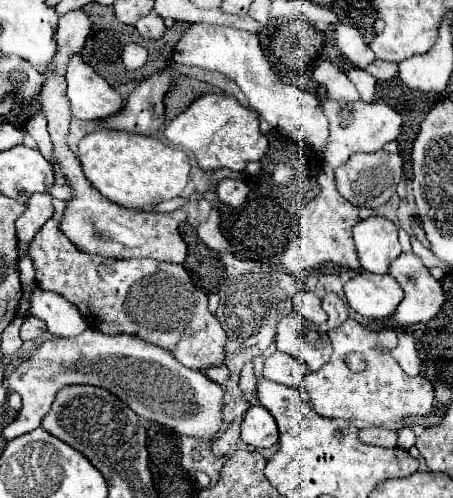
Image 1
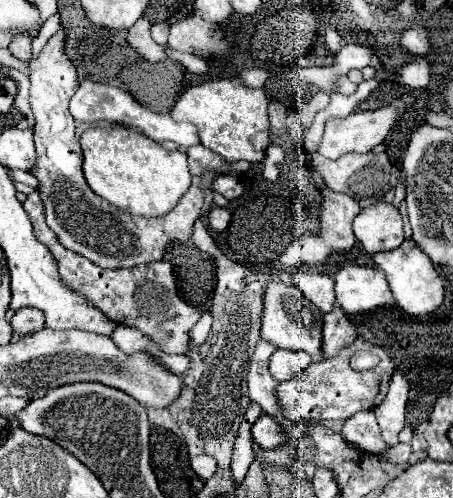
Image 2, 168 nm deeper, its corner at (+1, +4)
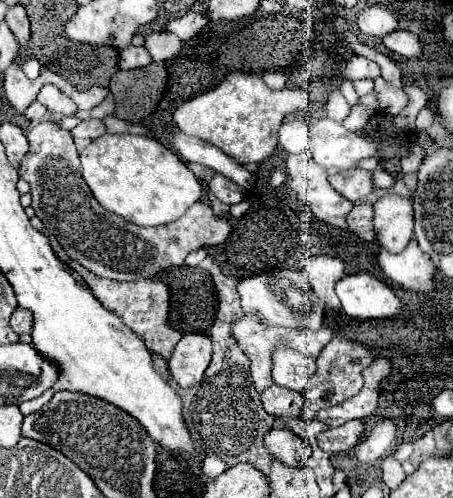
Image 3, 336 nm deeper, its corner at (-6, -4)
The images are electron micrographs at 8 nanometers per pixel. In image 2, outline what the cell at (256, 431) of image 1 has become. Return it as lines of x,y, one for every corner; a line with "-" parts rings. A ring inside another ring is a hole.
262,414
252,426
252,440
264,450
274,450
284,446
288,442
288,436
272,416

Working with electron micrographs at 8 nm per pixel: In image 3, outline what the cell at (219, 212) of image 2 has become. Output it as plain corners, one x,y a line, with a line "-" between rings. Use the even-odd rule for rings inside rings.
41,122
39,128
33,128
29,134
31,152
23,158
23,164
19,166
19,176
25,178
31,186
33,196
33,208
35,214
43,220
45,228
57,236
63,250
69,254
71,260
79,262
87,270
91,270
97,276
111,278
111,280
141,280
141,278
153,278
157,272
169,268
169,266
181,266
189,252
199,248
209,248
223,244
231,234
231,224
225,218
219,218
213,214
209,204
195,202
179,220
165,224
165,226
153,226
143,228
133,222
127,222
125,218
107,212
91,194
89,186
81,178
81,164
79,164
79,152
75,148
73,136
69,130
63,130
57,122

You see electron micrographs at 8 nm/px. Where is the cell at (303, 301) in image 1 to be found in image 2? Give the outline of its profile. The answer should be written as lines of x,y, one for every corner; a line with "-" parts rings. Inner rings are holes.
298,270
292,274
292,280
296,286
302,288
306,298
314,302
322,312
330,312
334,308
334,280
328,274
314,270

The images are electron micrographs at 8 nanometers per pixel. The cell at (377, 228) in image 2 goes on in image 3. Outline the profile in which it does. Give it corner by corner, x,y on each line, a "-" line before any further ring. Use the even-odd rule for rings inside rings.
395,194
383,196
375,202
375,238
381,248
399,254
413,238
413,208
409,198

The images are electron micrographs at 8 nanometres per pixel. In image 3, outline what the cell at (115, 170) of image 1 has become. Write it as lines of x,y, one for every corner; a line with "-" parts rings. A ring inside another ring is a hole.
103,134
81,152
83,180
97,202
125,220
139,226
161,226
175,222
195,204
201,194
201,182
187,164
157,140
133,134

